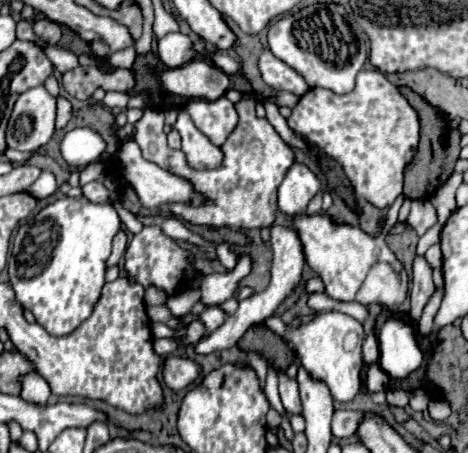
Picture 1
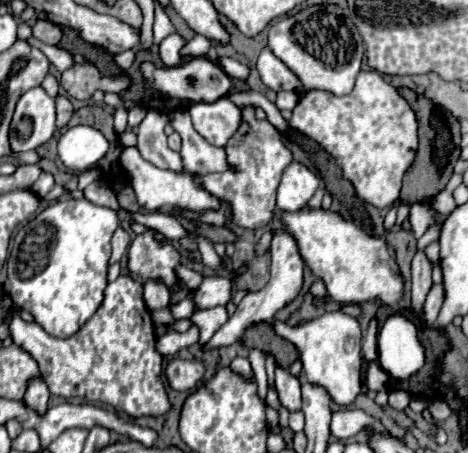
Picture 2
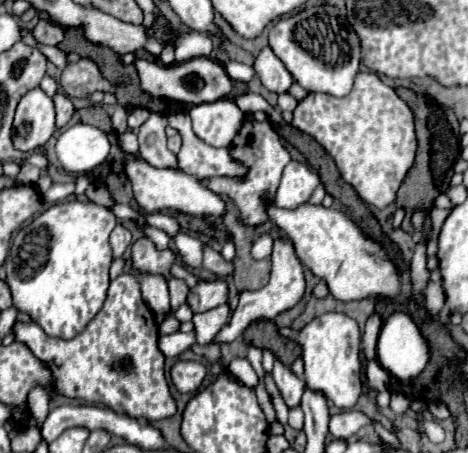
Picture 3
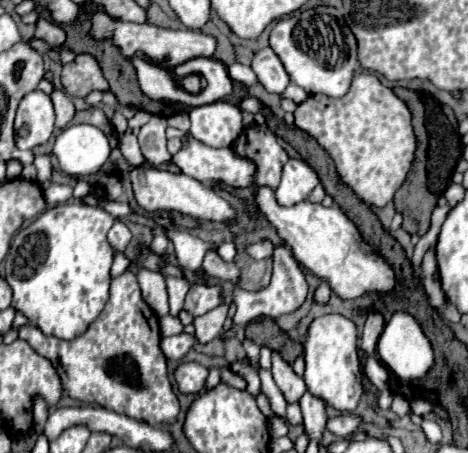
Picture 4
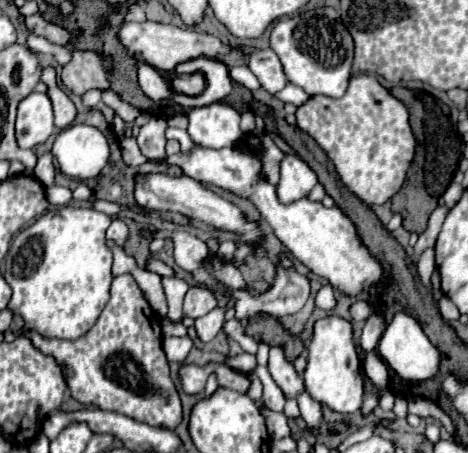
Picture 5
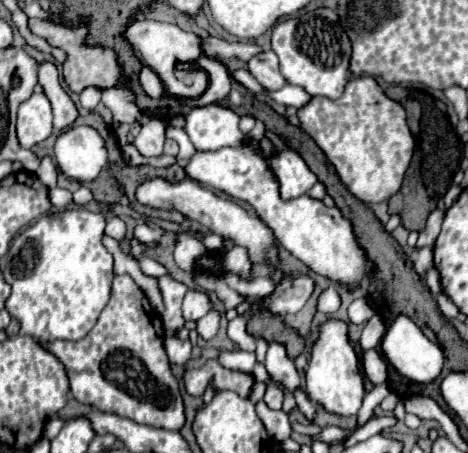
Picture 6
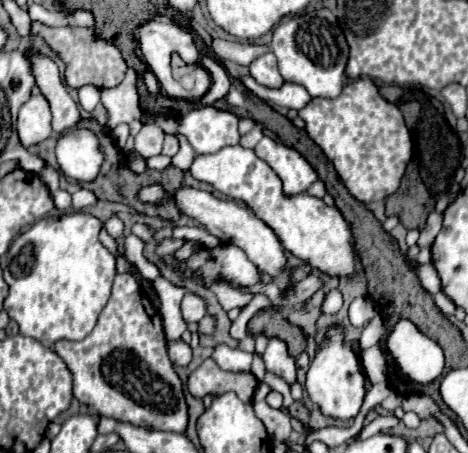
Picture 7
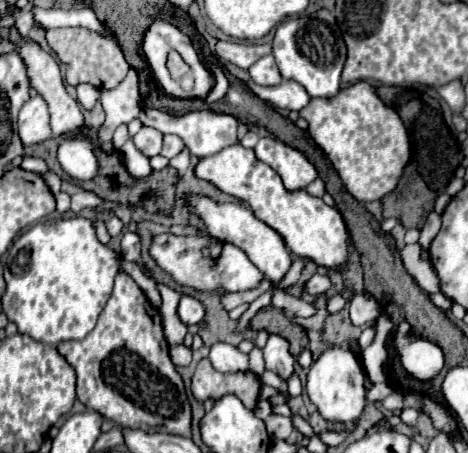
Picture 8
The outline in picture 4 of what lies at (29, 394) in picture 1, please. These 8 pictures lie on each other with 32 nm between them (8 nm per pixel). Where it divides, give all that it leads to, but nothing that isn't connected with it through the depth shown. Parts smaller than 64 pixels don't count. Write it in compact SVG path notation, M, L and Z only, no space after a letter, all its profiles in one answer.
M36 400L36 404L34 404L34 422L36 422L36 432L42 430L46 418L48 418L48 408L46 408L46 404L44 404L42 400Z

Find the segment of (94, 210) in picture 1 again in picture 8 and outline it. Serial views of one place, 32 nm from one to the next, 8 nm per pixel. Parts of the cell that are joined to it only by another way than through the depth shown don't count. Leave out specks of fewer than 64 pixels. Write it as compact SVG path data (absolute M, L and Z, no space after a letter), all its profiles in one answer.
M64 216L58 220L48 220L32 226L28 232L14 240L4 258L4 314L10 322L18 326L20 334L28 334L34 340L50 346L58 346L66 340L82 340L96 326L96 320L104 304L108 302L108 296L112 294L114 276L122 270L120 256L114 250L106 248L102 242L98 242L92 222L80 216Z

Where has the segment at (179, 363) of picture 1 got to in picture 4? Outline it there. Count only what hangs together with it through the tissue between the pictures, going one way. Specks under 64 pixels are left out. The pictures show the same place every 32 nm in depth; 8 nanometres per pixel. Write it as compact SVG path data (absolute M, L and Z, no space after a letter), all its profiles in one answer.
M182 362L176 370L176 382L180 392L186 394L198 394L204 388L208 376L208 368L196 364L196 362Z

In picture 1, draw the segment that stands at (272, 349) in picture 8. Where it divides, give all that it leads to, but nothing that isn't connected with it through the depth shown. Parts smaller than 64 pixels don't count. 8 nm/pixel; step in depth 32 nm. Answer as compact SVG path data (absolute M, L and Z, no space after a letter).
M278 370L278 390L280 390L280 400L286 408L288 414L300 414L302 404L300 404L300 394L298 394L298 382L294 378L288 378L286 372Z

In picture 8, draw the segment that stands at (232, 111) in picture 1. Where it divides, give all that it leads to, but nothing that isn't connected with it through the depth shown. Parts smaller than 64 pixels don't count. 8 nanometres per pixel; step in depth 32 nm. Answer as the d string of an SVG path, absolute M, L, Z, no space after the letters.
M142 108L138 120L144 126L156 126L162 134L176 134L182 138L186 148L190 150L192 156L204 158L220 152L226 146L236 144L236 130L238 130L238 120L228 116L228 114L216 114L212 110L202 110L202 112L188 112L184 116L170 116L168 112L162 112L158 108Z

